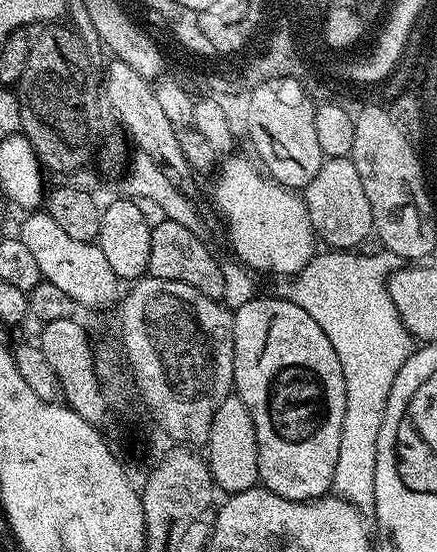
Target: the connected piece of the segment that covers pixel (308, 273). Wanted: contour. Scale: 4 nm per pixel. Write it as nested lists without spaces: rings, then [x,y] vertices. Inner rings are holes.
[[[334,249],[325,253],[329,254],[314,254],[283,294],[323,328],[331,348],[335,348],[335,356],[339,356],[339,364],[343,364],[345,411],[333,490],[336,497],[369,516],[375,504],[375,456],[387,396],[391,396],[391,384],[395,384],[399,368],[415,349],[415,339],[403,324],[389,291],[389,275],[399,266],[395,255]]]

